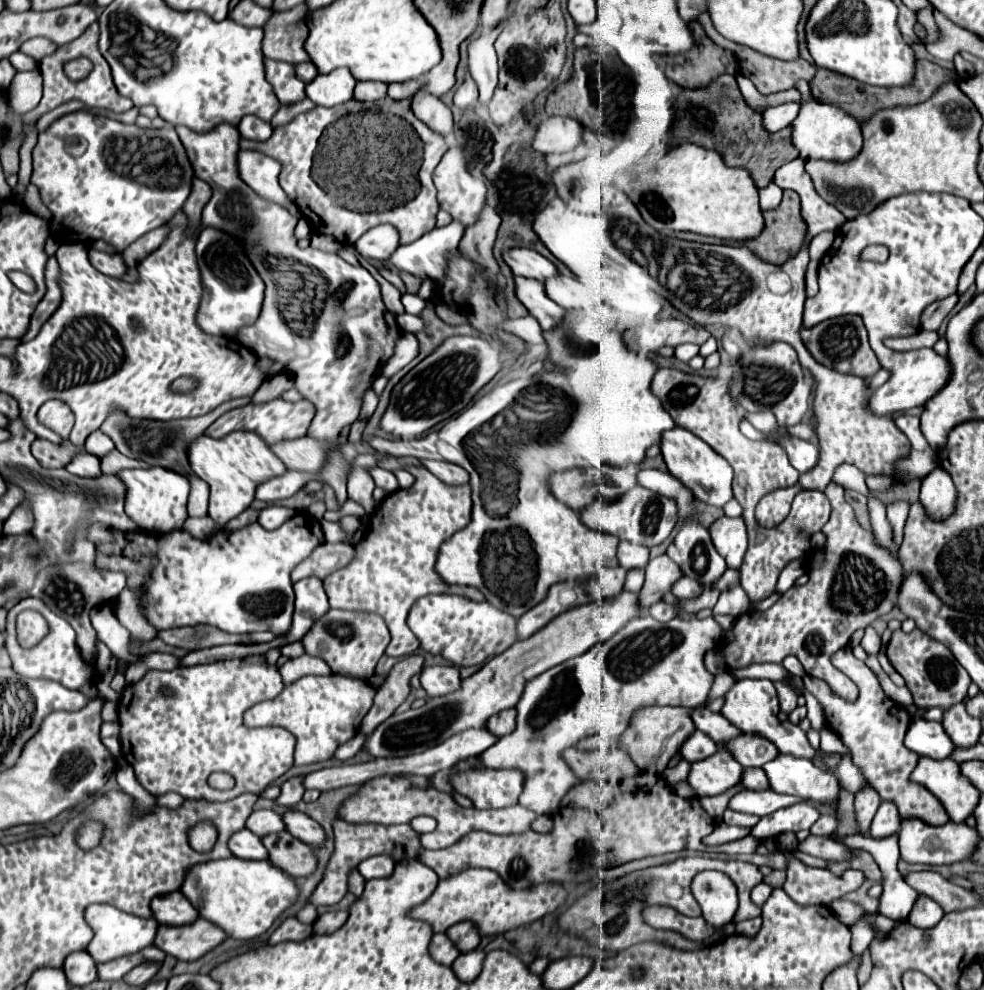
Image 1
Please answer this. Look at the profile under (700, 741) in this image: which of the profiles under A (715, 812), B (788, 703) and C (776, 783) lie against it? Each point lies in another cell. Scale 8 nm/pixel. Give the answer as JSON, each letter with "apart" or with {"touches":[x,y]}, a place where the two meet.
{"A":"apart","B":"apart","C":"apart"}

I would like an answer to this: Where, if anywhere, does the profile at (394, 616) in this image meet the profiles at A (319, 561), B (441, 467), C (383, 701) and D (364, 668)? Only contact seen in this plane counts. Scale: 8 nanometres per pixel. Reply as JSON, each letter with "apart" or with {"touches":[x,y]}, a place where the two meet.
{"A":{"touches":[342,567]},"B":{"touches":[439,478]},"C":{"touches":[409,655]},"D":{"touches":[372,613]}}

